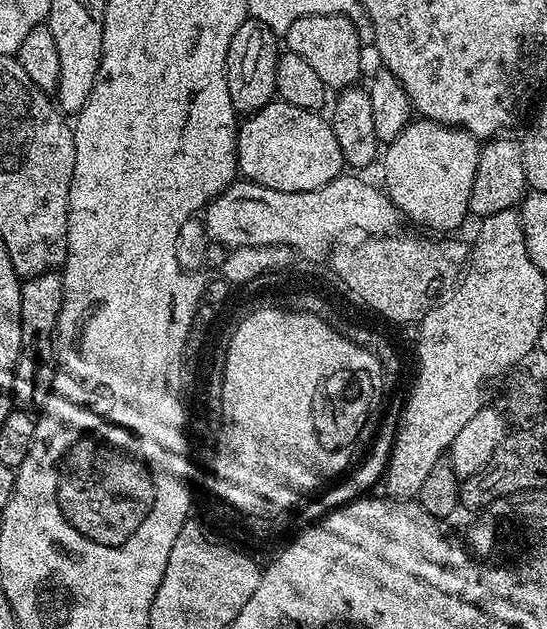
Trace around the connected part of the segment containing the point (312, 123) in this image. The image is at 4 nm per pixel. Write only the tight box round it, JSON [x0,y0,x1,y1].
[237,101,345,191]

